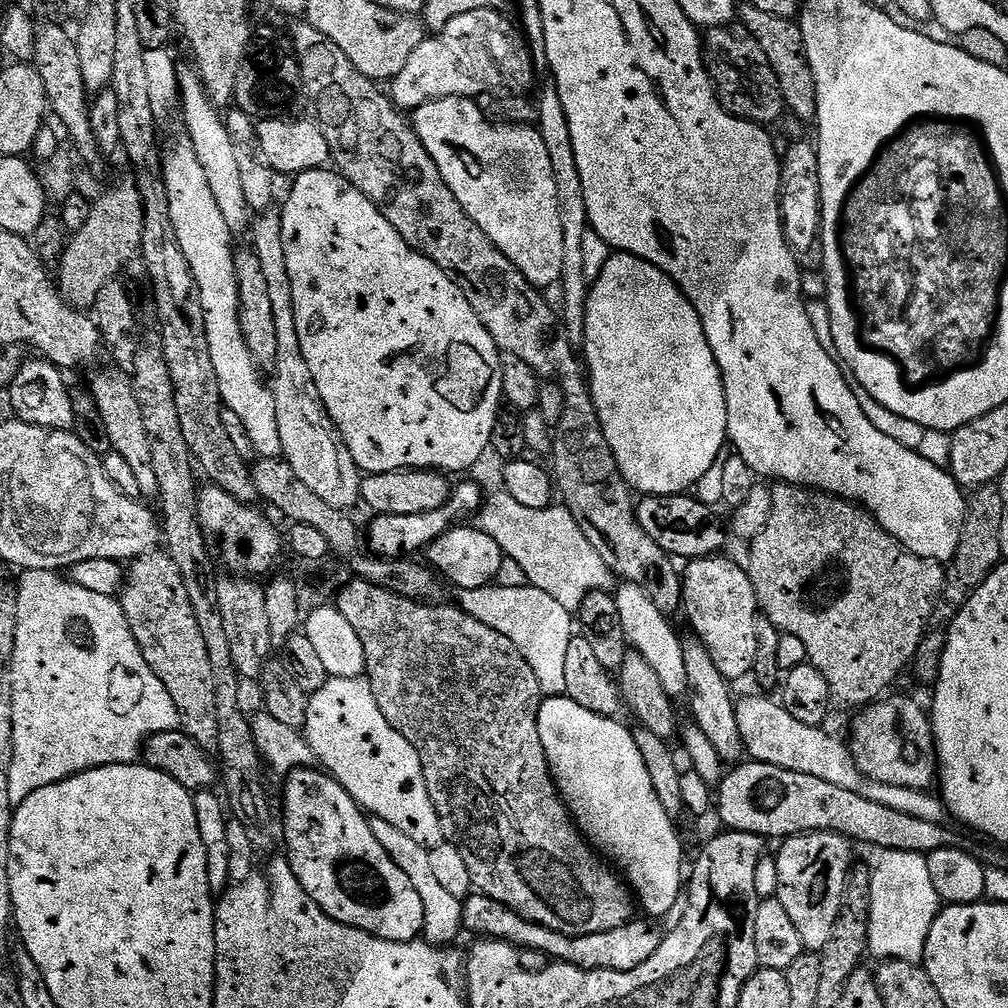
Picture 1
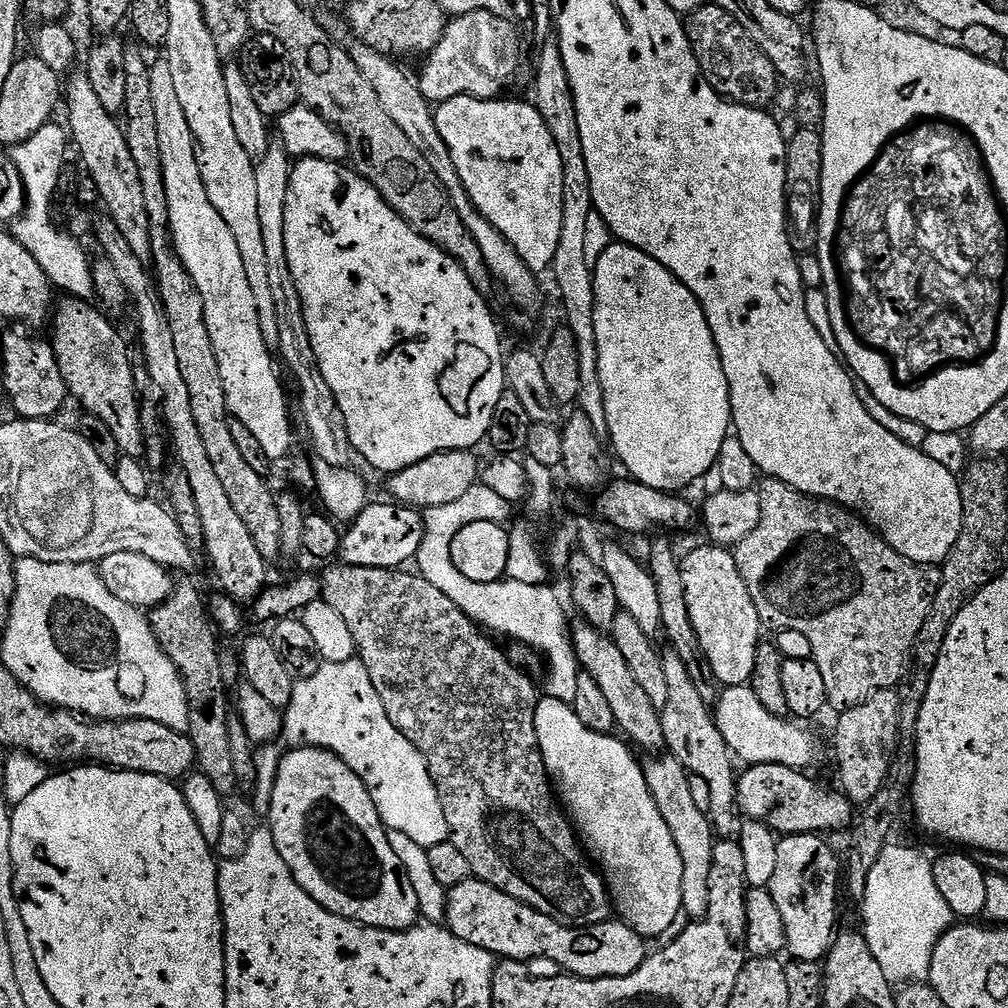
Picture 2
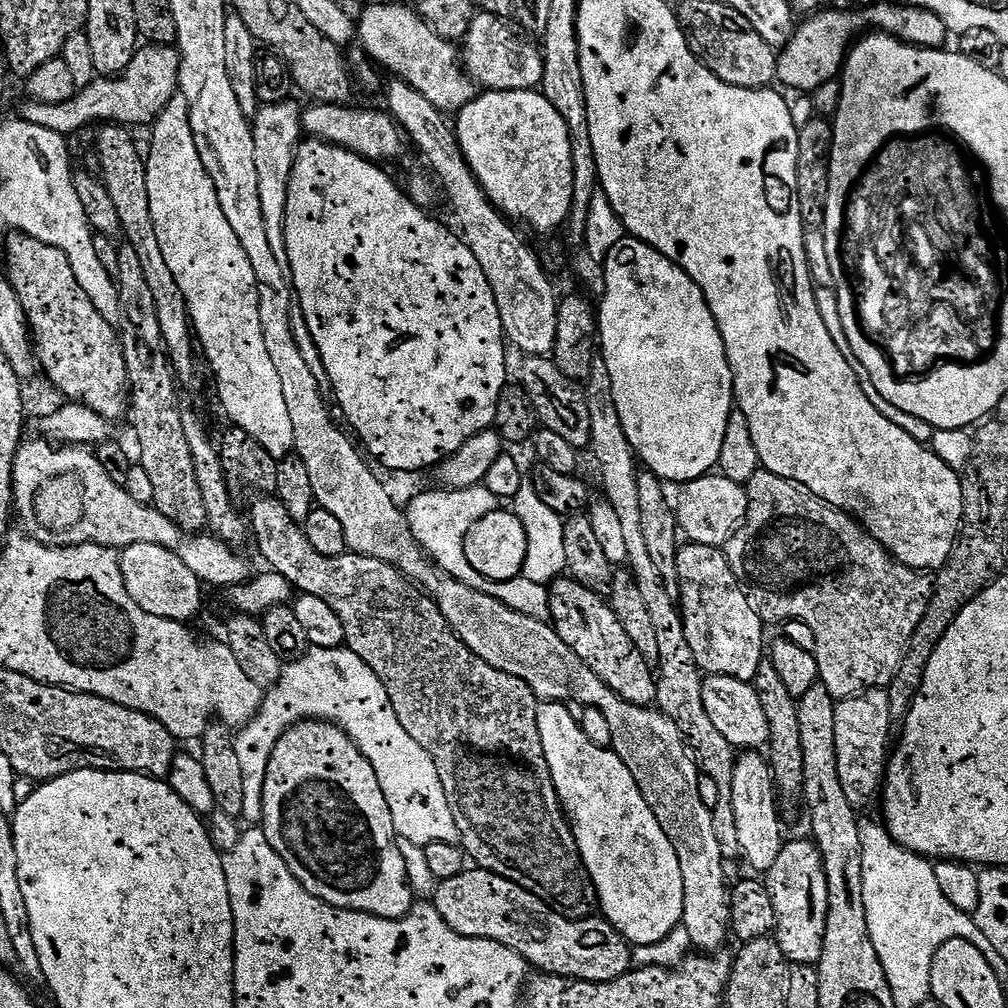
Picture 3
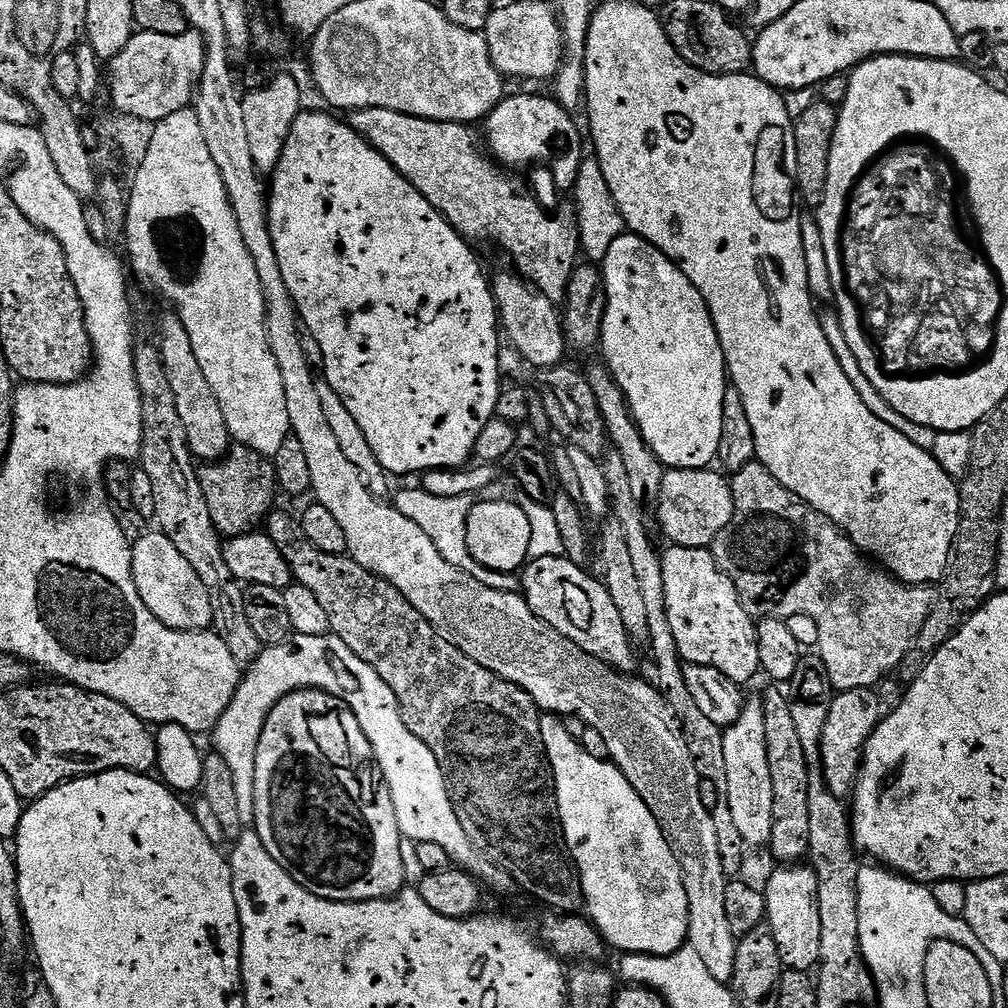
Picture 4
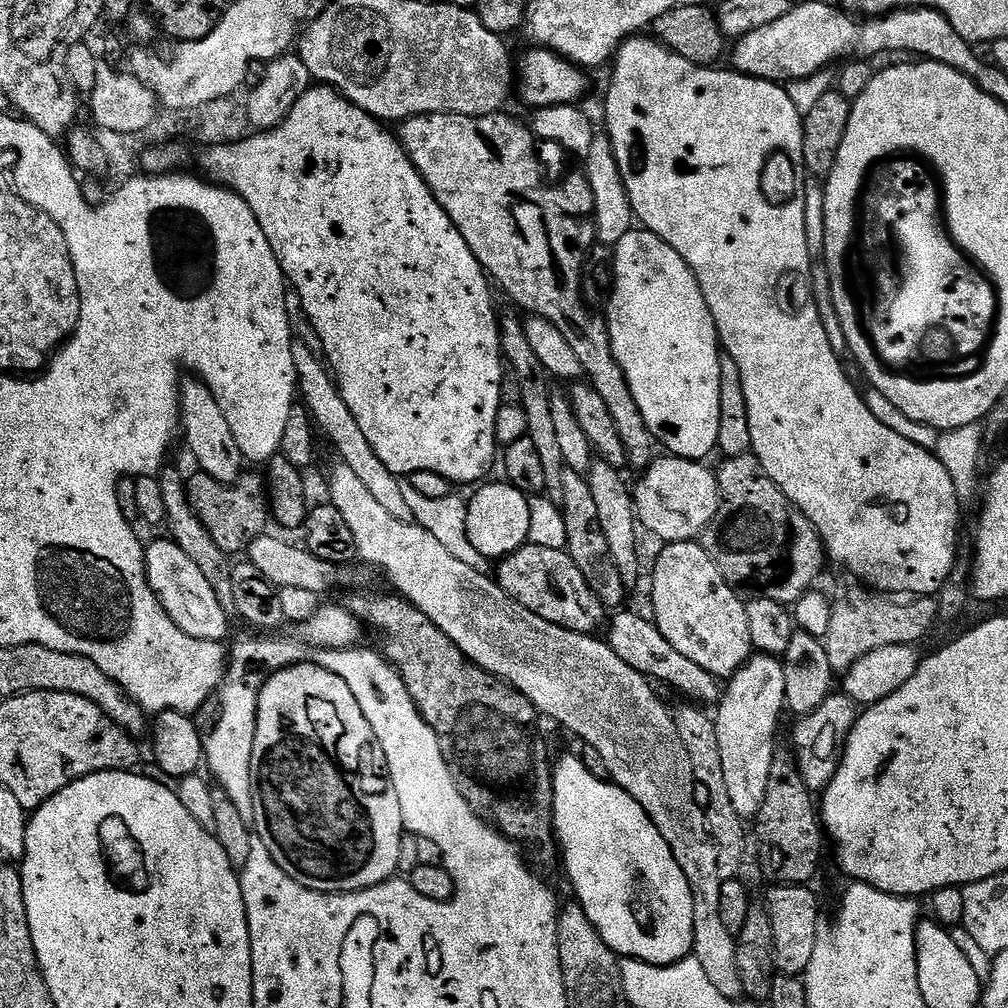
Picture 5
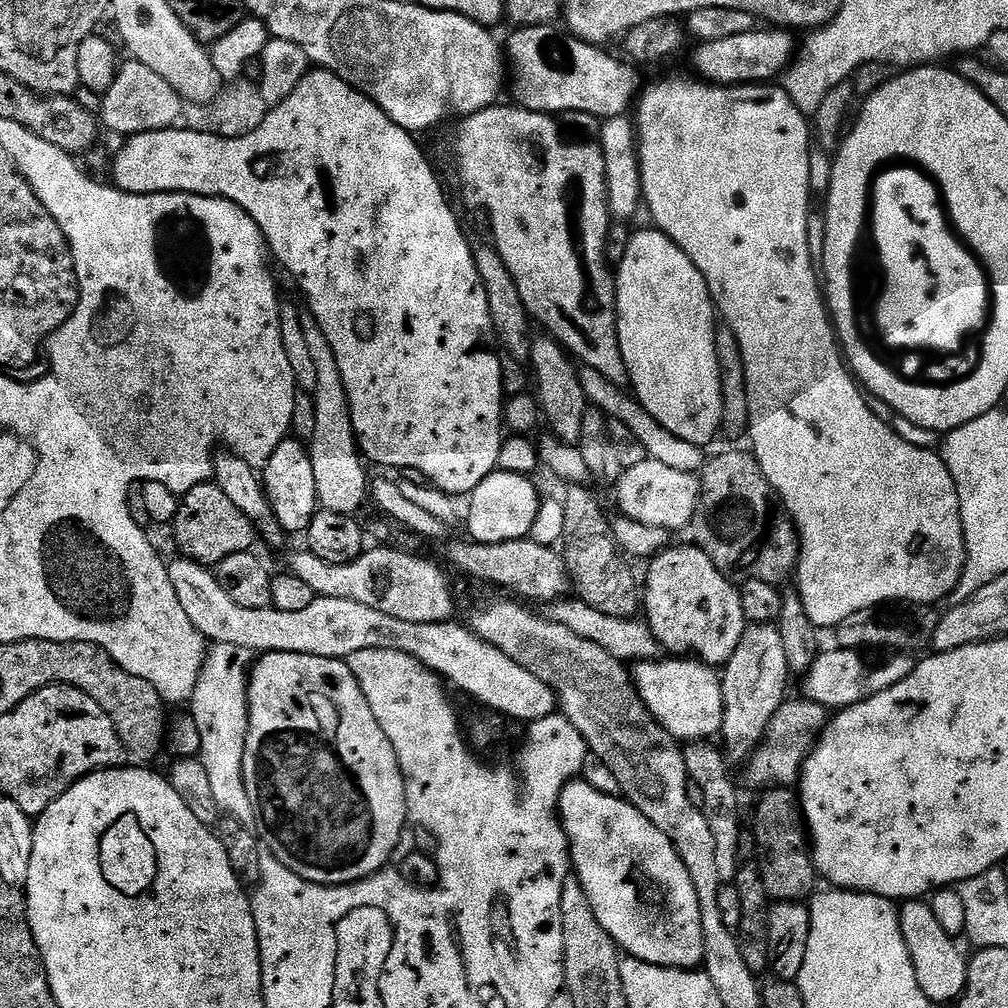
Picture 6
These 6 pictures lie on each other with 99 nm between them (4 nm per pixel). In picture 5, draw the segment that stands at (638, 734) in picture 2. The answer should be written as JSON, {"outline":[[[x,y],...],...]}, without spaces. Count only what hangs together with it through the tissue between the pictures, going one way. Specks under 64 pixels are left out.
{"outline":[[[526,543],[514,554],[510,554],[499,561],[495,568],[494,579],[502,591],[510,598],[514,598],[514,602],[526,606],[526,610],[538,614],[538,618],[546,618],[546,622],[557,624],[566,630],[589,634],[599,633],[600,623],[602,623],[601,628],[605,623],[606,609],[604,603],[590,590],[586,578],[582,578],[582,570],[578,570],[578,566],[574,566],[574,558],[570,558],[567,550],[562,548],[550,550],[550,546],[534,546]]]}

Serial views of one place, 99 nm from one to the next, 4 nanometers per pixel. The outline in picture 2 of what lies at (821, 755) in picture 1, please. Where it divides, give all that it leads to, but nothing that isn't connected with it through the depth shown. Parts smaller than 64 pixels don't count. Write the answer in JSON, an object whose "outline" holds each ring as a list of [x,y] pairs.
{"outline":[[[742,684],[725,687],[717,695],[714,715],[718,730],[722,734],[722,738],[726,738],[726,746],[731,750],[737,761],[745,760],[743,763],[748,766],[754,764],[781,764],[782,766],[790,766],[801,770],[811,769],[812,755],[816,752],[815,738],[806,729],[791,724],[791,722],[796,723],[791,719],[770,714],[770,710],[766,710],[766,706],[762,706],[762,702],[758,702],[758,694],[754,694],[752,687]]]}

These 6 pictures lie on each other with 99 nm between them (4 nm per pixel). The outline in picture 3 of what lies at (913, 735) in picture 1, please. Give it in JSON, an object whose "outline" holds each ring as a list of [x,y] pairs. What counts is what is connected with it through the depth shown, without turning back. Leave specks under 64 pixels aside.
{"outline":[[[871,688],[859,696],[851,696],[839,701],[834,710],[834,750],[838,750],[838,778],[842,781],[842,790],[846,790],[846,798],[850,798],[850,806],[857,810],[868,808],[872,799],[882,792],[884,773],[890,755],[888,736],[893,735],[892,719],[890,718],[890,702],[887,691]]]}

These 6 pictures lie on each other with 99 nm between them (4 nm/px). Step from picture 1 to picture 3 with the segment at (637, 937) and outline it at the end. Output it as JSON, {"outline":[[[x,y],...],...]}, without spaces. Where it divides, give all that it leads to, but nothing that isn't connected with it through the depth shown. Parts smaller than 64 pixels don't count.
{"outline":[[[469,867],[455,878],[439,881],[436,891],[430,897],[431,903],[442,914],[446,926],[466,938],[482,938],[502,942],[510,946],[533,969],[550,976],[565,976],[568,980],[585,980],[601,984],[625,976],[633,967],[633,945],[615,928],[609,920],[593,914],[582,920],[571,920],[558,914],[542,898],[530,894],[530,890],[522,890],[514,882],[502,878],[485,868]]]}

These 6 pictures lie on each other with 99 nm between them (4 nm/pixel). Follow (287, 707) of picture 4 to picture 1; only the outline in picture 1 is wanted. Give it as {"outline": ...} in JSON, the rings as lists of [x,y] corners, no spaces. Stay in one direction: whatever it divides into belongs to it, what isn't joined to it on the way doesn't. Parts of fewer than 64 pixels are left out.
{"outline":[[[319,767],[299,768],[289,772],[284,784],[284,816],[282,812],[282,844],[288,847],[286,859],[294,870],[302,890],[318,902],[330,918],[351,928],[360,928],[390,942],[410,942],[424,931],[424,907],[414,882],[406,878],[406,870],[382,850],[382,842],[374,838],[372,821],[356,799],[333,776]]]}

